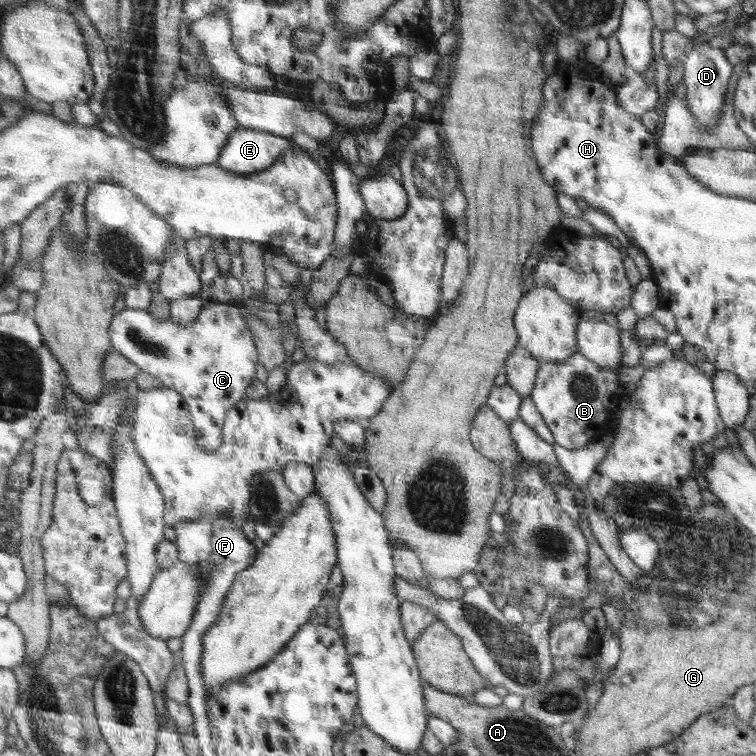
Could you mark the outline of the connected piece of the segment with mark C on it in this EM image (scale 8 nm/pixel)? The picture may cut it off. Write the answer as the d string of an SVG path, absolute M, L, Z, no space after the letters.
M208 303L190 325L181 325L168 319L157 319L148 309L127 307L116 314L110 326L111 345L122 356L138 366L141 371L155 376L164 387L179 391L191 411L191 421L200 434L200 446L218 448L223 440L222 427L226 412L246 396L246 388L252 384L259 354L251 330L246 328L247 318L230 310L228 304Z

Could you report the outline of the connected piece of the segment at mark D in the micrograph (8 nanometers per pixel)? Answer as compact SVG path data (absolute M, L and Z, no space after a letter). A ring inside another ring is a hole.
M707 42L695 44L689 47L690 52L683 58L684 65L684 86L686 86L685 103L688 105L690 113L694 113L698 126L704 132L714 130L717 116L724 104L728 79L732 74L732 64L727 59L726 50L714 48Z

